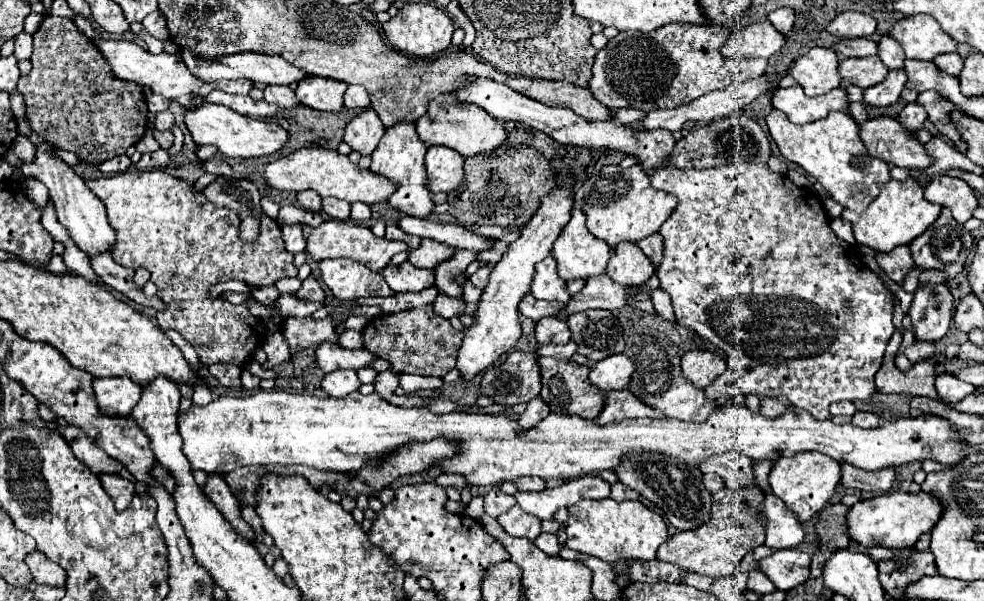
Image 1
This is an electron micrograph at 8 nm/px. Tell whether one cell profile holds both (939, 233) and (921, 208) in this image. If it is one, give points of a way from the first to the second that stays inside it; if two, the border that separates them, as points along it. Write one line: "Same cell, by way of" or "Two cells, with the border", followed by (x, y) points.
Two cells, with the border (909, 245), (910, 242), (914, 241), (914, 238), (918, 238), (920, 234), (923, 234), (930, 226), (934, 225), (943, 209)

